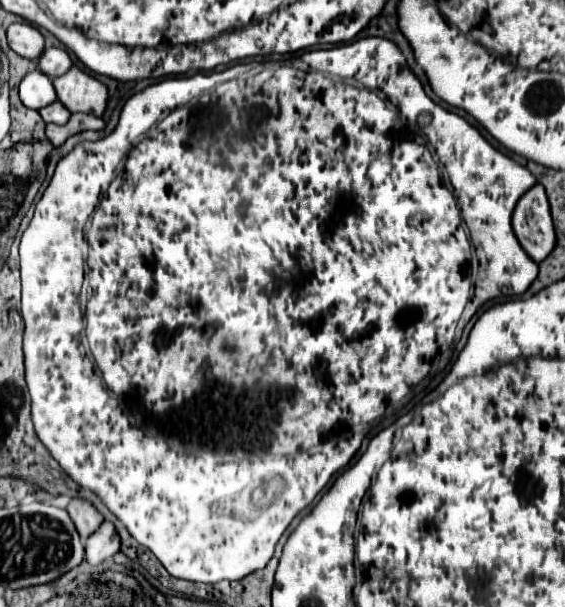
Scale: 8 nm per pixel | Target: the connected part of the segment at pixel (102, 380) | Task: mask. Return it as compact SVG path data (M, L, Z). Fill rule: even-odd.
M362 38L336 48L306 52L304 58L310 72L292 66L278 66L246 72L242 76L236 72L234 78L228 78L226 70L224 74L196 74L180 80L166 78L136 92L126 100L118 126L108 136L96 142L80 142L74 152L60 158L50 186L36 204L30 226L24 230L19 245L20 311L26 326L26 384L32 396L32 422L40 442L44 442L52 458L78 486L94 492L106 504L132 538L146 546L170 576L190 582L216 584L220 580L242 580L244 576L262 570L270 562L276 542L294 516L312 504L328 480L350 462L362 442L354 438L356 442L352 444L352 434L338 440L326 438L336 438L342 430L380 418L390 402L400 402L410 388L430 372L430 362L440 350L456 345L452 342L460 340L464 327L486 301L496 296L520 296L538 276L538 264L524 252L512 230L514 206L520 196L536 184L536 178L528 168L490 146L464 118L432 102L392 40ZM376 92L384 92L398 112L394 108L390 110ZM420 116L430 116L430 122L420 124ZM426 140L436 148L440 162L446 166L456 198L444 180L440 180L442 172L426 150ZM470 240L476 248L480 268L476 290L468 300L472 288L468 274L472 258ZM86 245L90 298L82 317L78 296L84 280Z

